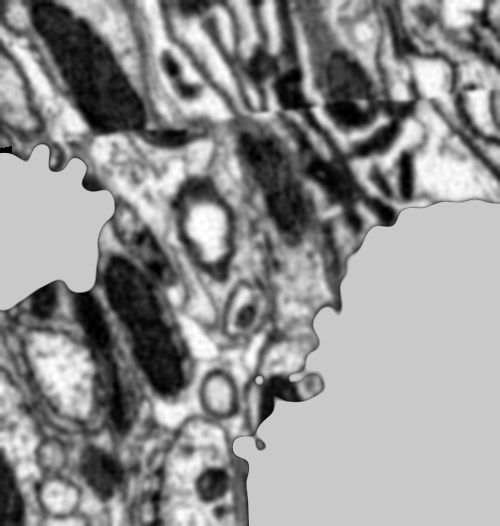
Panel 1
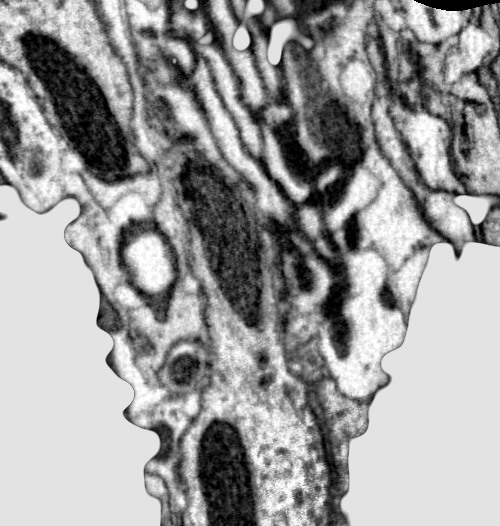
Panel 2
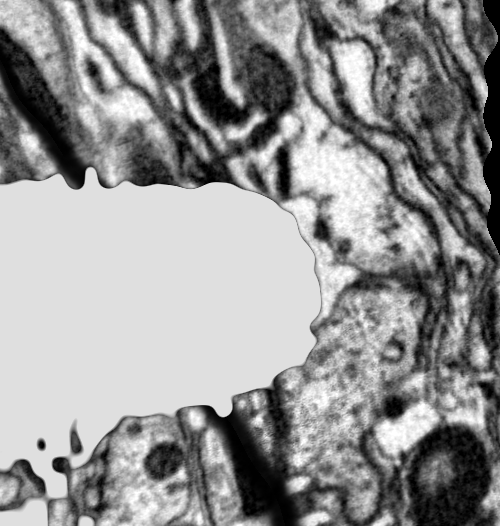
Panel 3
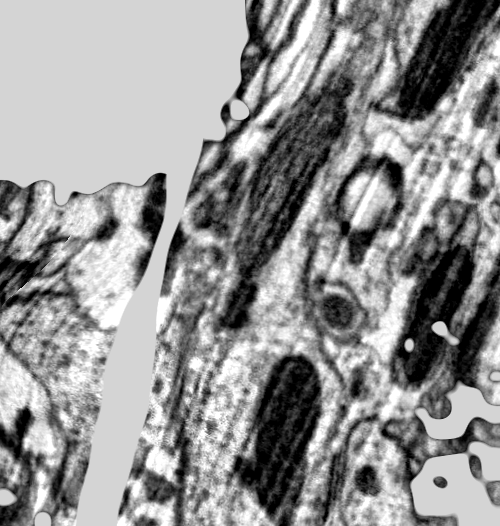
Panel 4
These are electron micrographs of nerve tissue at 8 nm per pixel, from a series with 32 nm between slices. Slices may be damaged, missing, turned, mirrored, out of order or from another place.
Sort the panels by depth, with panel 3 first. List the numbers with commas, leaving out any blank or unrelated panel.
3, 1, 2, 4

